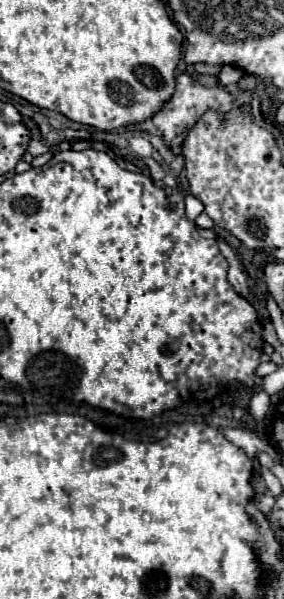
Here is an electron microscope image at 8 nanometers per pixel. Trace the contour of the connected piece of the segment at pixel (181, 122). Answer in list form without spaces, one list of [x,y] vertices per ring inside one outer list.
[[[181,73],[177,75],[177,89],[175,95],[171,97],[169,103],[165,103],[165,109],[161,113],[157,113],[151,121],[155,123],[155,127],[161,131],[165,143],[173,149],[173,153],[181,153],[181,143],[187,137],[187,131],[199,121],[199,117],[207,111],[207,109],[215,109],[219,113],[225,113],[233,107],[235,103],[235,95],[231,91],[227,91],[225,87],[203,87],[193,75],[189,73]]]

